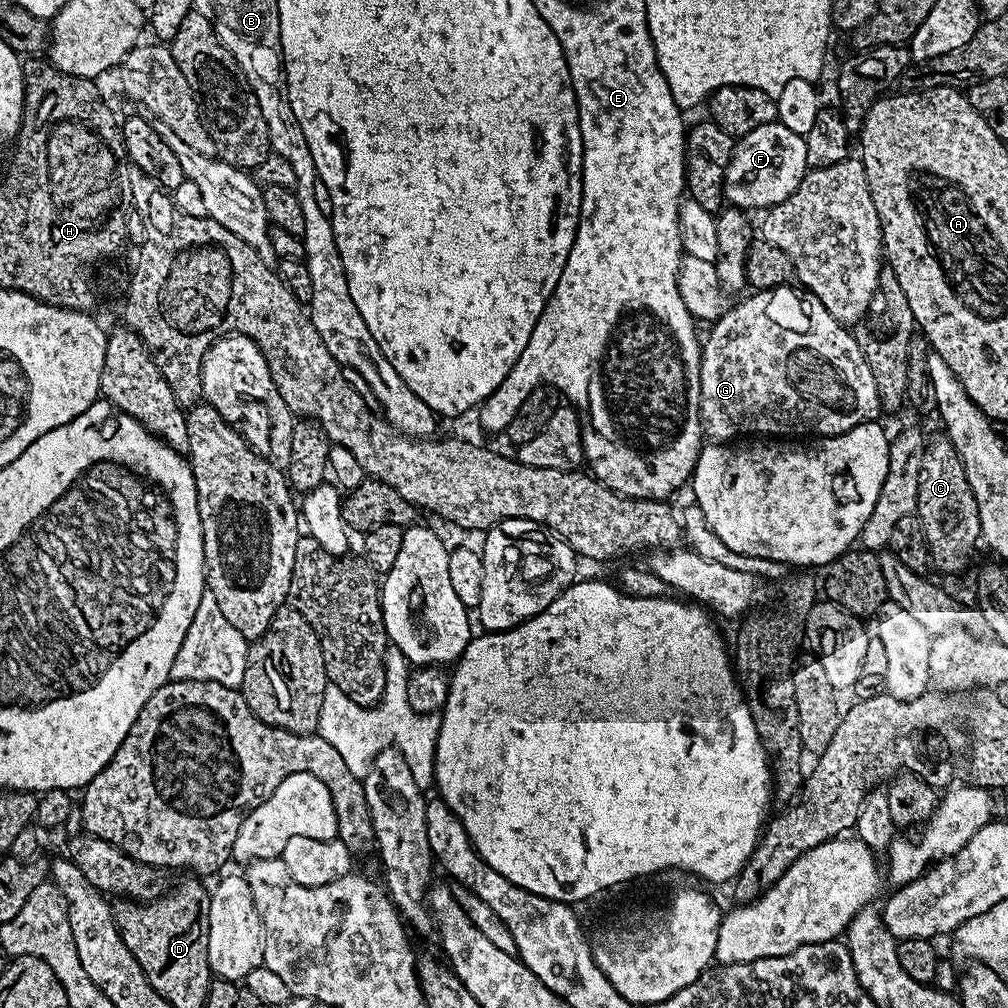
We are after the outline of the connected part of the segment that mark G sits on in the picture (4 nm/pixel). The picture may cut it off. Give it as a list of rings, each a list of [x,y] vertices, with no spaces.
[[[785,286],[783,288],[774,288],[771,291],[768,290],[756,290],[751,294],[753,296],[745,295],[743,299],[744,301],[741,304],[738,302],[733,303],[728,313],[720,320],[713,323],[711,327],[709,327],[706,332],[706,339],[703,341],[701,350],[700,350],[700,421],[702,422],[702,426],[704,427],[705,437],[709,441],[712,442],[732,442],[737,438],[748,438],[753,434],[759,434],[764,438],[804,438],[807,432],[813,432],[813,437],[823,438],[825,436],[837,436],[838,434],[842,434],[846,430],[850,430],[854,426],[858,426],[859,424],[866,424],[869,422],[876,422],[881,419],[882,409],[880,406],[880,399],[878,398],[878,386],[874,386],[874,374],[870,370],[870,366],[866,362],[866,358],[862,354],[862,350],[858,346],[858,342],[856,341],[855,335],[845,325],[840,324],[834,317],[830,314],[830,310],[826,310],[826,306],[822,306],[822,302],[817,298],[817,296],[813,296],[811,294],[804,294],[804,297],[800,297],[798,293],[795,292],[795,287]]]

